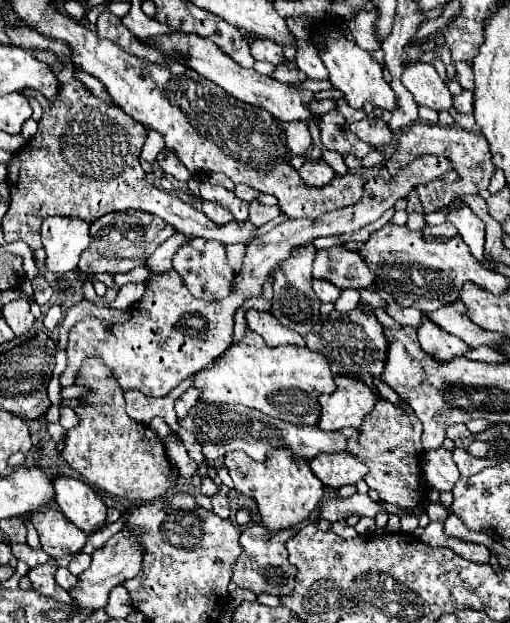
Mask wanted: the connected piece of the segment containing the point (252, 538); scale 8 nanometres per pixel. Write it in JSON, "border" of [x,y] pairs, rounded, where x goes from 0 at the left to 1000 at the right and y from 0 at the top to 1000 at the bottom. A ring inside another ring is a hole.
{"border":[[[514,843],[482,846],[475,852],[475,859],[471,859],[475,888],[463,897],[463,904],[455,907],[455,933],[467,942],[490,945],[502,955],[510,955],[510,952],[565,955],[573,949],[573,942],[576,942],[580,910],[573,910],[573,904],[565,900],[565,884],[561,884],[559,872],[561,867],[578,857],[573,849],[533,854],[525,852],[522,846],[514,846]],[[518,862],[529,862],[529,865],[518,868]]]}

